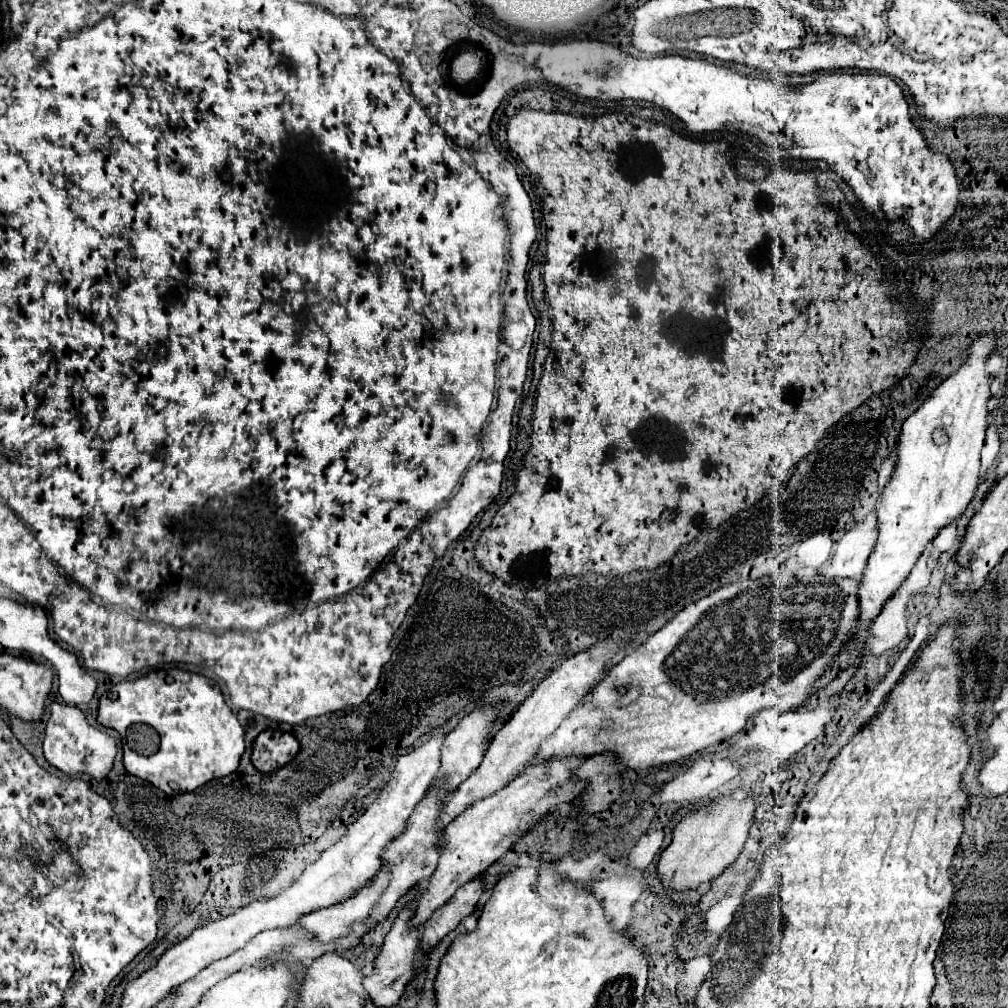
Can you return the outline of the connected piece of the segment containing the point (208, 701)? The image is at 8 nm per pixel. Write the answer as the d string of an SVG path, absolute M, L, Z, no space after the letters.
M180 668L154 670L132 682L120 682L112 686L100 698L98 724L116 730L122 738L122 744L130 748L124 750L124 768L130 774L160 788L166 796L192 792L214 778L232 774L238 768L240 756L244 754L244 728L224 702L220 686L200 674Z

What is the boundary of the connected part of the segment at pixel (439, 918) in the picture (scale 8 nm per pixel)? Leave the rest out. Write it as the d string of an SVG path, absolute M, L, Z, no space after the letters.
M474 878L468 884L462 884L456 890L456 894L430 916L420 936L422 950L434 948L448 932L452 932L468 914L476 910L476 904L484 892L482 888L484 888L484 882L480 878Z

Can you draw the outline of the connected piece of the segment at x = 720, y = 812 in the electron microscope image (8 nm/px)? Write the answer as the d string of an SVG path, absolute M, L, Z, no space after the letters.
M724 796L710 806L704 806L690 816L686 816L676 828L672 844L660 854L656 864L658 878L668 892L688 892L700 888L702 884L720 876L742 852L744 842L748 838L748 830L754 814L754 800L746 796L744 800L736 800L732 796Z

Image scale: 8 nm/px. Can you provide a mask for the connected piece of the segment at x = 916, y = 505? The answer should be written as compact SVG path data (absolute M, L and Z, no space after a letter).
M994 334L978 338L972 348L968 360L962 364L962 368L952 374L948 380L944 380L932 396L902 424L900 436L898 436L898 448L896 448L896 464L894 472L884 486L880 508L878 508L878 540L874 546L874 552L868 558L868 566L862 574L860 586L858 586L858 604L860 614L858 622L860 626L870 624L876 620L876 616L882 612L884 604L898 592L902 582L912 572L914 564L926 550L928 542L932 542L938 532L952 524L956 518L960 518L974 498L974 492L978 488L978 476L980 476L980 450L984 446L984 434L988 428L988 410L986 404L990 400L990 378L984 372L984 366L988 362L988 356L994 350Z

